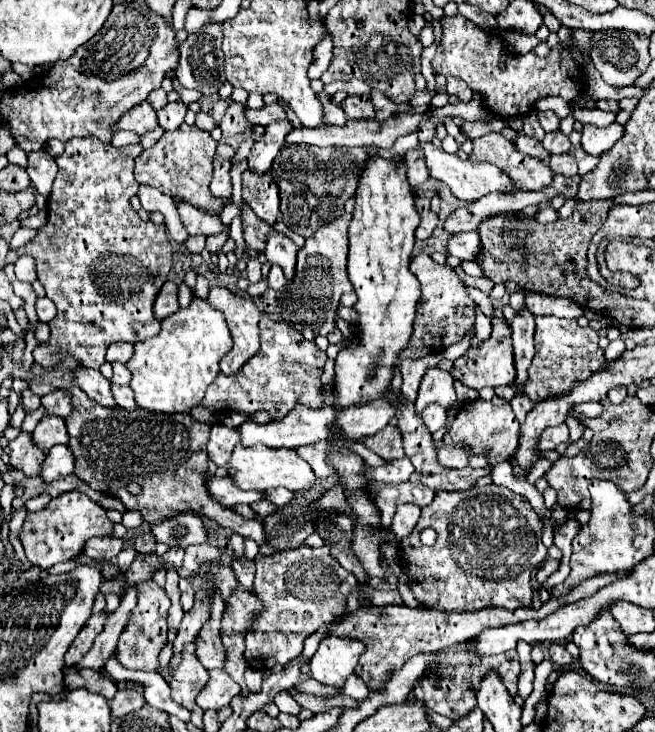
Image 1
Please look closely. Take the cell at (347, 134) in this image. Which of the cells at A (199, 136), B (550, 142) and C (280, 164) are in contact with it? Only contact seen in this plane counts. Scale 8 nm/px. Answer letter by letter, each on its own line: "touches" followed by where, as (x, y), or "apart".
A: apart
B: apart
C: touches (330, 146)

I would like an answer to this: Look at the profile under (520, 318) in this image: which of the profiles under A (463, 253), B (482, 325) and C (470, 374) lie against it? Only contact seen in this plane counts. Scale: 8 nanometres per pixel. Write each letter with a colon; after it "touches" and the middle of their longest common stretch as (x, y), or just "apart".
A: apart
B: apart
C: touches (513, 352)

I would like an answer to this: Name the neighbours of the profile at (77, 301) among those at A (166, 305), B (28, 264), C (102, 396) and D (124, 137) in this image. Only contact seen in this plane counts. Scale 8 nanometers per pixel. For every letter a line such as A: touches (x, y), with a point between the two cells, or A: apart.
A: touches (155, 299)
B: touches (33, 258)
C: touches (90, 367)
D: touches (123, 145)

